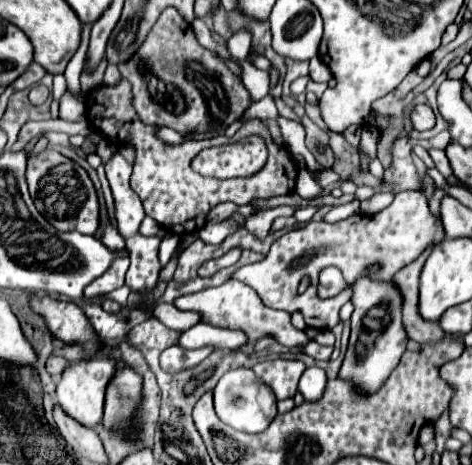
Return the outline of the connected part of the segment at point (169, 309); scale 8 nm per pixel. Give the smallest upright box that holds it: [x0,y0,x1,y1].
[153,304,201,332]

